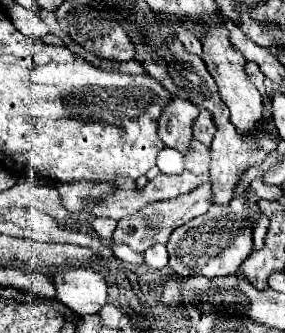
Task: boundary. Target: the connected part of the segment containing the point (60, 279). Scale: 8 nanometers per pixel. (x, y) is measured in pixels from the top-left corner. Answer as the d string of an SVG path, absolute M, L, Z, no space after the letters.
M64 269L52 275L58 301L78 317L98 313L106 303L106 279L100 271L88 269Z

